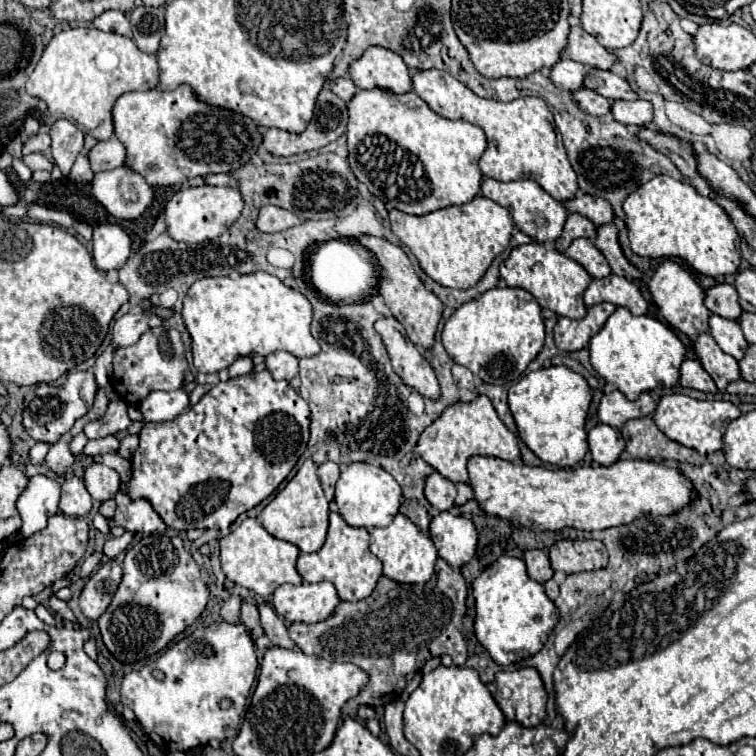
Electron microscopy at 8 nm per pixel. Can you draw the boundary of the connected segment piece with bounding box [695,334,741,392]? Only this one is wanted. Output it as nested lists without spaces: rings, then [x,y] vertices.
[[[699,334],[695,338],[695,354],[721,392],[729,382],[741,376],[737,360],[733,356],[727,356],[709,334]]]

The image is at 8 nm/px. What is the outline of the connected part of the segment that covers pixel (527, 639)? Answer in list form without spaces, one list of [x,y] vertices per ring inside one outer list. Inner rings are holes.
[[[501,556],[497,558],[483,574],[473,582],[473,596],[475,596],[475,636],[485,646],[485,650],[491,654],[491,658],[497,664],[507,664],[507,652],[529,652],[537,654],[543,644],[549,638],[549,632],[559,622],[559,610],[555,604],[547,598],[543,584],[531,580],[525,570],[525,562],[521,558],[513,556]]]

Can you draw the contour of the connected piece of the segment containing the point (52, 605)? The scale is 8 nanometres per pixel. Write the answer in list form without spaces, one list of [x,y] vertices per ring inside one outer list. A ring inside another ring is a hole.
[[[52,596],[50,598],[48,607],[52,610],[52,612],[60,614],[64,619],[71,622],[77,622],[77,619],[69,608],[67,602],[58,599],[56,596]]]

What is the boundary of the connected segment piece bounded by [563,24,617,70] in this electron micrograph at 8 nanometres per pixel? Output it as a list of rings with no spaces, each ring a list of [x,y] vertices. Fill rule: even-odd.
[[[575,24],[571,26],[563,56],[569,56],[575,62],[581,62],[591,68],[601,68],[601,70],[609,70],[611,64],[617,62],[617,58],[611,52],[607,52],[591,34],[583,32],[583,28]]]

